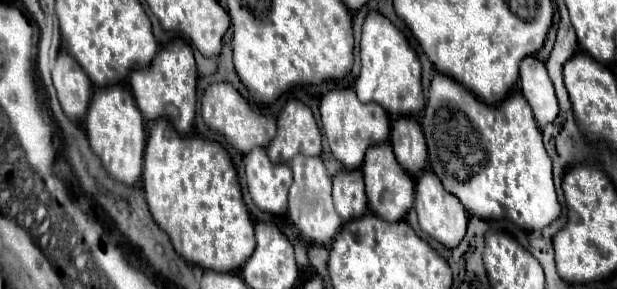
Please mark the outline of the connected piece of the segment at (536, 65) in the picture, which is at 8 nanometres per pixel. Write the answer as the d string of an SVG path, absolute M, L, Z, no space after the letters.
M528 56L520 66L520 88L524 98L528 100L534 118L540 128L554 122L558 116L558 100L554 94L554 86L548 78L544 62Z

